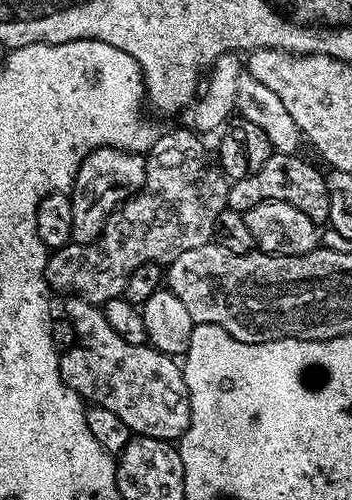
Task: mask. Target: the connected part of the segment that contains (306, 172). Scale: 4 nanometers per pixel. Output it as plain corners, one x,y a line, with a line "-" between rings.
272,152
270,159
253,175
245,179
231,181
227,186
227,208
244,213
262,201
284,201
293,203
297,211
305,211
309,219
316,223
327,221
329,215
329,191
327,190
327,178
321,172
318,173
307,161
302,161
302,156
293,153

